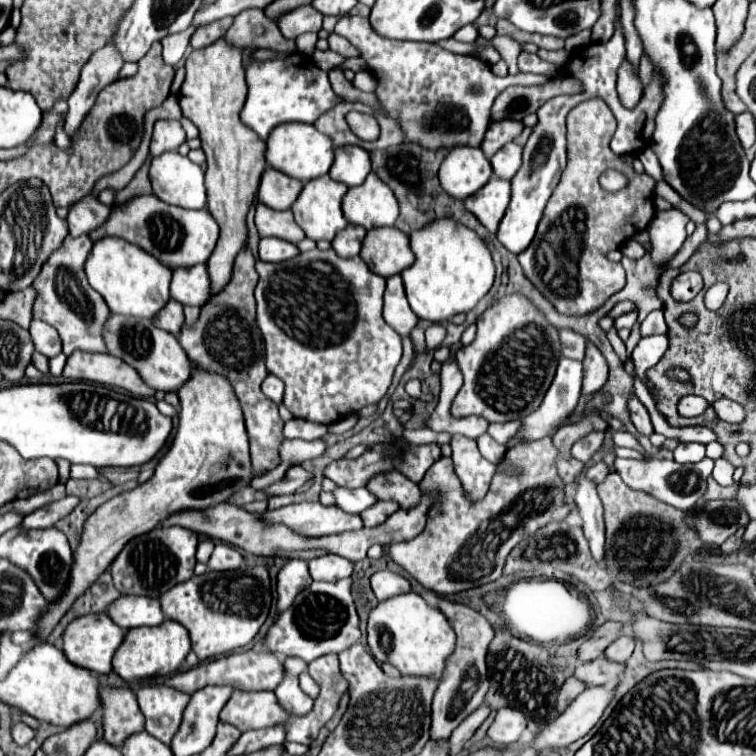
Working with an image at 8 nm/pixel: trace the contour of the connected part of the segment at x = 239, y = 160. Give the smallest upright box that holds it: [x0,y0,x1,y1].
[181,37,265,291]

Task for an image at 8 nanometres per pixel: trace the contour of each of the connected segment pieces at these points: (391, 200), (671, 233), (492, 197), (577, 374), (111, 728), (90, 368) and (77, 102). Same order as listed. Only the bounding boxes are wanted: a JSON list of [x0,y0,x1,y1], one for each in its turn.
[[343,173,399,231],[647,209,689,269],[465,177,511,233],[507,357,583,447],[99,687,143,747],[63,351,155,399],[63,45,123,137]]

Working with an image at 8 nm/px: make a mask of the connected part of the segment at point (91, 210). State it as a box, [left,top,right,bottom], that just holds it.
[69,197,111,237]

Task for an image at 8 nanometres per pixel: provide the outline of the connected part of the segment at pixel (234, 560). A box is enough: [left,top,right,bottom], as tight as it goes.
[207,543,243,571]

